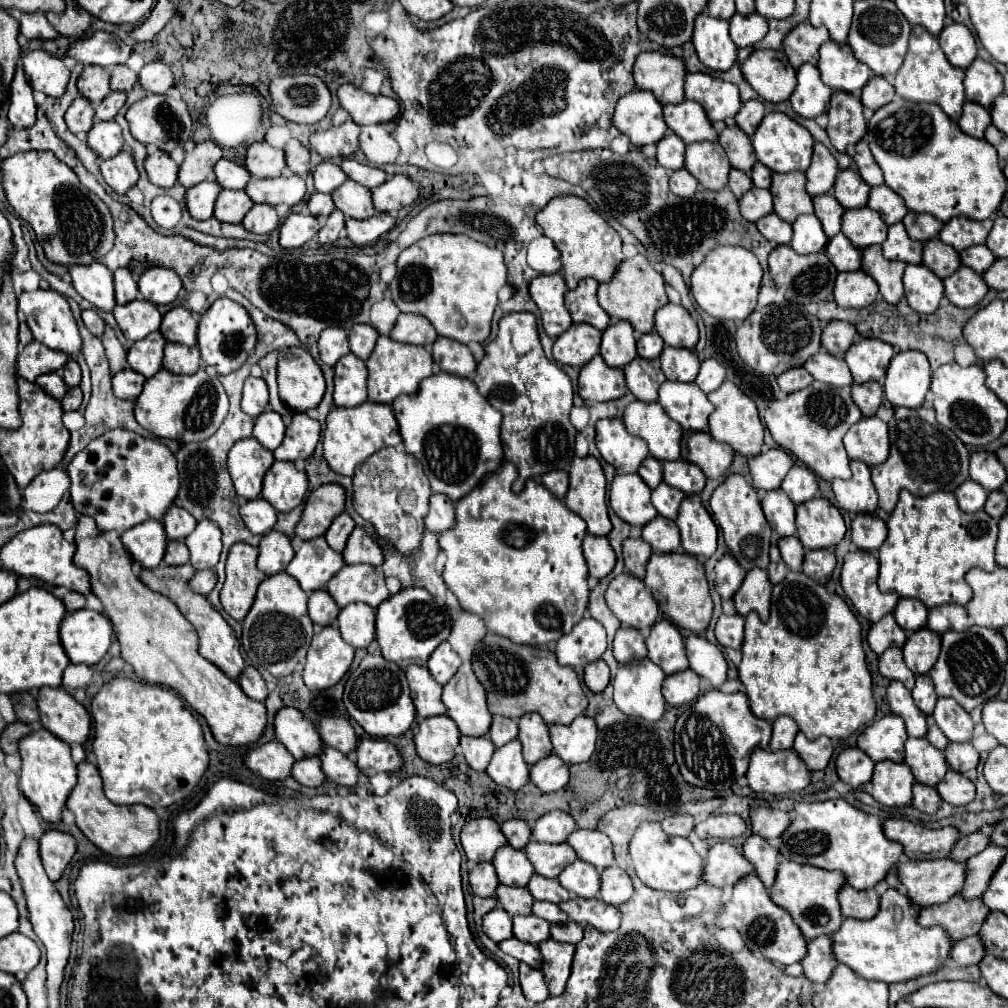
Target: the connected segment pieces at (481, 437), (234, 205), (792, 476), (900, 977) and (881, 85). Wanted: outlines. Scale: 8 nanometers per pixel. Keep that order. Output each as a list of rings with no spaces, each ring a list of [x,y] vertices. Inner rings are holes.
[[[448,372],[424,378],[416,394],[402,394],[392,402],[394,416],[400,424],[404,450],[418,458],[430,480],[432,492],[442,492],[452,502],[466,496],[488,472],[504,460],[500,442],[502,414],[478,394],[474,382]]]
[[[222,190],[214,204],[214,218],[228,224],[240,224],[250,206],[252,200],[246,196],[246,192]]]
[[[792,466],[782,482],[782,490],[794,504],[802,504],[818,494],[816,476],[806,466]]]
[[[888,888],[882,894],[880,910],[874,918],[844,918],[838,932],[830,934],[830,940],[832,952],[840,964],[846,964],[866,980],[880,980],[886,984],[904,982],[938,970],[950,956],[952,948],[952,940],[942,932],[942,928],[922,928],[916,922],[912,902],[894,888]]]
[[[872,76],[866,84],[866,88],[862,88],[862,104],[870,110],[878,110],[882,106],[886,106],[888,102],[892,102],[894,98],[894,86],[882,78],[882,76]]]

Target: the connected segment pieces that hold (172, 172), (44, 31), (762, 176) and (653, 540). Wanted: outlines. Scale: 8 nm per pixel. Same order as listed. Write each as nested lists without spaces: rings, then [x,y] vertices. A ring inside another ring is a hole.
[[[156,150],[156,152],[148,154],[148,158],[144,160],[144,170],[148,174],[148,180],[154,186],[172,188],[178,180],[178,166],[162,150]]]
[[[32,12],[32,14],[22,14],[22,20],[20,20],[20,32],[28,38],[28,40],[34,40],[34,38],[56,38],[58,32],[48,24],[46,16],[42,12]]]
[[[756,162],[754,168],[752,168],[752,172],[750,172],[750,178],[752,178],[754,186],[758,186],[758,188],[770,188],[772,172],[762,162]]]
[[[656,516],[642,528],[642,540],[646,540],[656,552],[674,552],[680,546],[680,532],[676,522]]]

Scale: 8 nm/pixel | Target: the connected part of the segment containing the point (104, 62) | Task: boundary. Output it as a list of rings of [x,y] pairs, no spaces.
[[[98,30],[90,38],[76,40],[66,50],[66,56],[74,58],[76,62],[102,66],[102,68],[124,64],[130,54],[132,48],[106,30]]]

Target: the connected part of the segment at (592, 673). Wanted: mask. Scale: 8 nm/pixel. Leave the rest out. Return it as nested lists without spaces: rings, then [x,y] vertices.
[[[604,660],[592,662],[584,668],[584,682],[592,692],[602,692],[610,682],[610,670]]]

